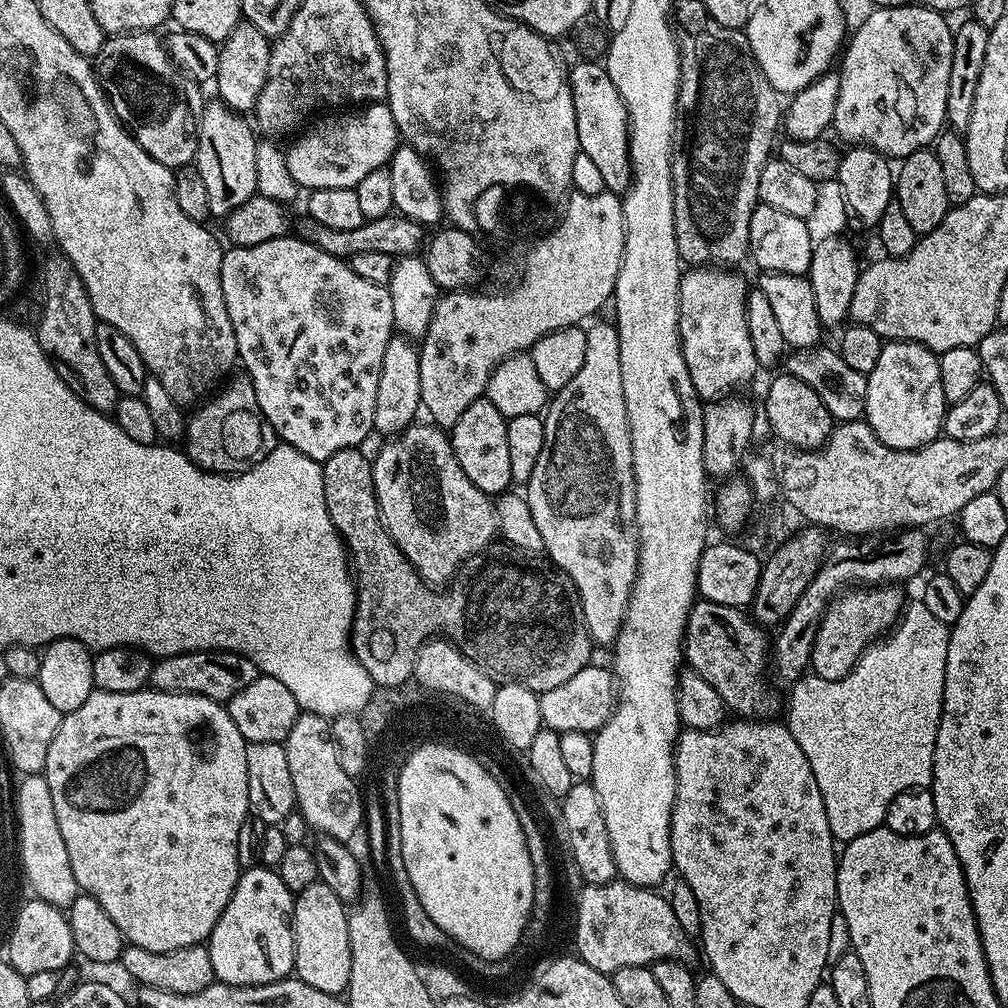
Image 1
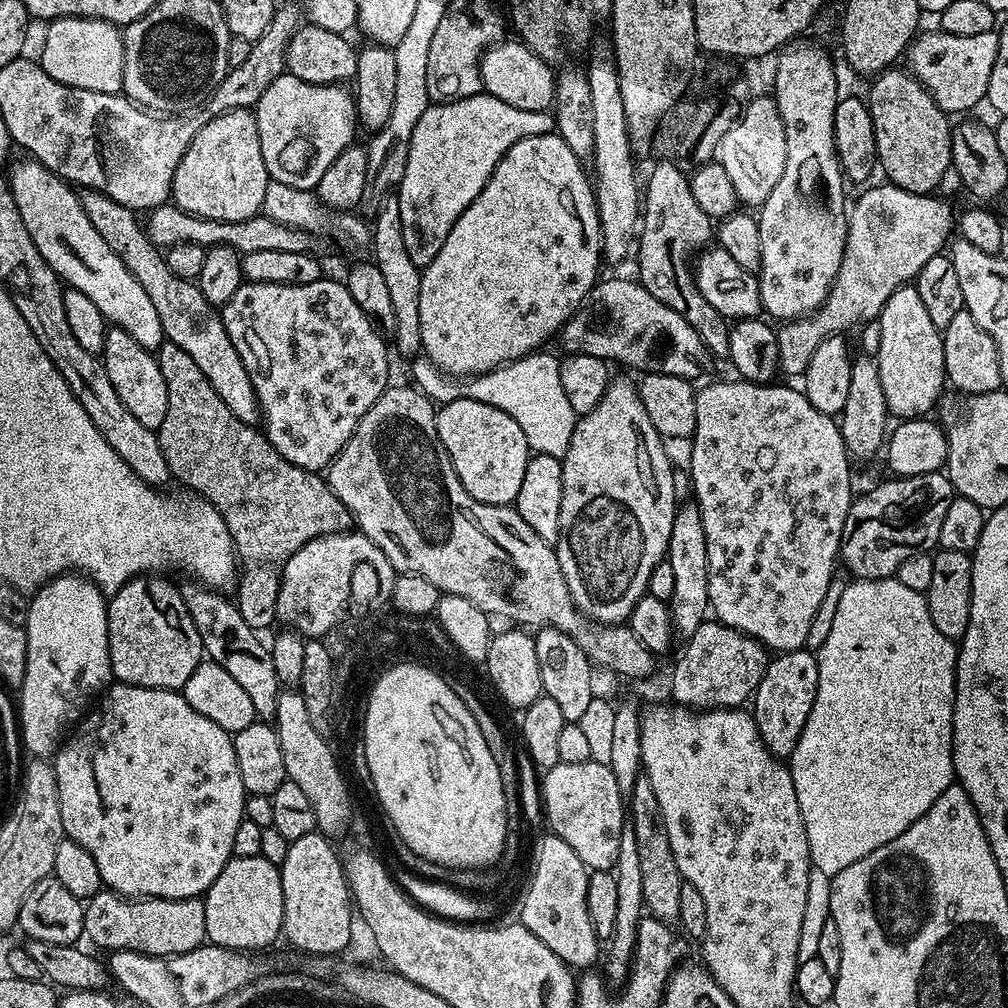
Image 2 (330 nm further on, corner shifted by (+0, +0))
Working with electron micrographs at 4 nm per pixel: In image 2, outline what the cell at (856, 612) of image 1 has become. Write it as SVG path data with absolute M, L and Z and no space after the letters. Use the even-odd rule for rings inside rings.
M796 648L792 652L781 652L773 655L768 661L768 669L762 674L762 682L758 682L751 697L751 715L754 717L762 742L769 752L777 758L791 757L794 746L802 734L802 726L806 726L806 718L810 714L810 706L814 706L814 694L818 690L818 662L816 652L804 648Z

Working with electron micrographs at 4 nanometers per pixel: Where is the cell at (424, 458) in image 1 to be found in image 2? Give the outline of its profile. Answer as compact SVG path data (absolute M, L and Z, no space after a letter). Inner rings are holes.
M389 386L385 388L378 398L378 402L374 402L374 406L370 406L370 410L366 410L366 414L358 422L354 434L346 442L346 446L342 446L342 450L333 458L332 463L326 469L328 485L352 513L355 527L363 532L366 538L370 538L370 542L374 542L374 546L378 546L378 550L382 550L382 554L386 554L390 566L396 569L397 573L426 578L426 582L430 582L437 593L449 596L465 596L467 600L474 602L474 606L478 606L483 612L487 612L493 617L505 616L506 619L512 620L508 622L515 622L520 626L536 624L535 626L547 626L562 630L564 634L570 634L570 638L574 638L574 642L588 655L593 665L600 667L601 664L602 667L609 668L610 671L617 672L620 676L629 676L632 680L646 679L652 672L653 652L646 646L642 646L642 642L638 642L638 638L634 638L634 634L627 627L615 624L598 624L595 620L589 620L587 616L576 609L570 598L570 590L566 586L566 578L562 574L562 566L556 557L555 547L547 544L542 538L538 538L538 534L533 528L526 522L522 522L522 518L517 514L515 507L507 504L478 502L465 490L450 462L450 458L446 454L446 450L442 446L442 442L438 439L437 409L419 388L415 386L407 387L395 388L395 386Z

